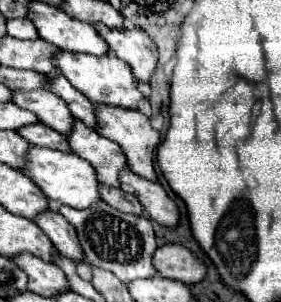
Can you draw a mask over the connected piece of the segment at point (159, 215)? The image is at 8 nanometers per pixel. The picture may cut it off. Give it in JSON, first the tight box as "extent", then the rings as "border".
{"extent":[118,168,178,226],"border":[[[130,168],[120,170],[118,180],[124,192],[136,196],[138,202],[142,202],[142,208],[150,216],[150,220],[158,220],[158,224],[162,226],[178,224],[178,206],[174,200],[168,198],[168,194],[158,182],[150,182],[134,174]]]}

